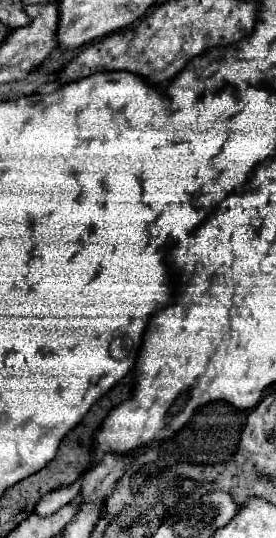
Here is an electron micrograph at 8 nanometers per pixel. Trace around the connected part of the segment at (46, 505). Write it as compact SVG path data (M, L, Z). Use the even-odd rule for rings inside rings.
M76 480L74 484L66 486L66 488L58 488L50 494L46 494L44 498L40 498L40 502L36 504L34 512L40 516L40 518L46 518L50 514L54 514L56 510L60 510L62 506L66 506L70 500L74 500L80 492L80 480Z

